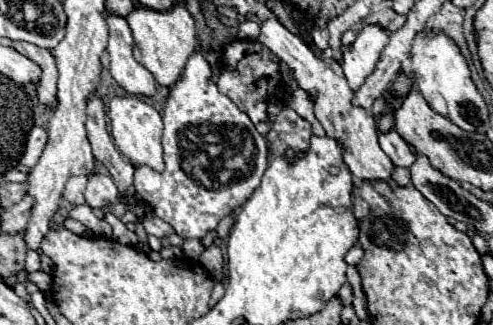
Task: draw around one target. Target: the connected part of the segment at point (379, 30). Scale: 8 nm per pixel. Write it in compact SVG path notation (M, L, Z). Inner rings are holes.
M365 23L355 41L343 49L343 73L353 91L357 91L363 81L373 73L383 47L389 43L389 31L379 25Z

